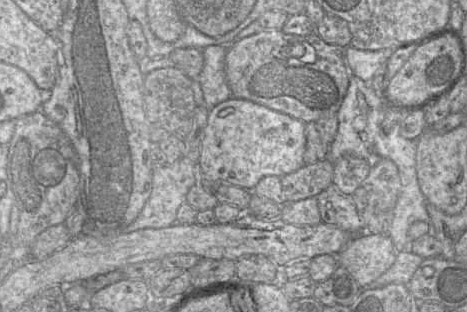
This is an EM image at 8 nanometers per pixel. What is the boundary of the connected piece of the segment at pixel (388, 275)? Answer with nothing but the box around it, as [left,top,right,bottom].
[362,251,423,289]

